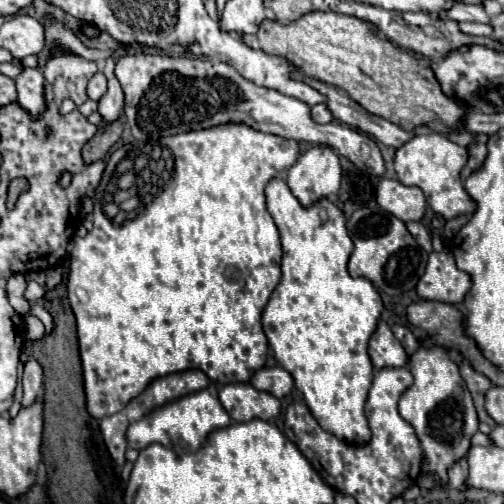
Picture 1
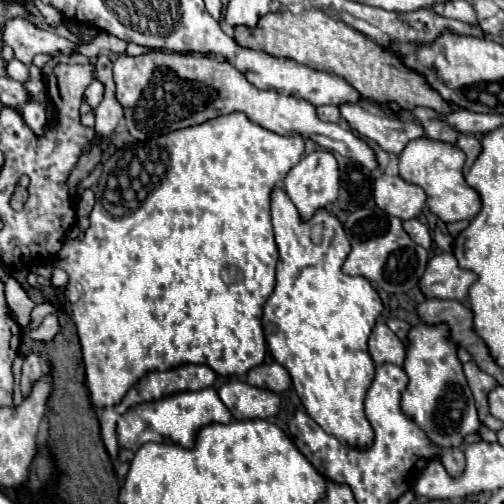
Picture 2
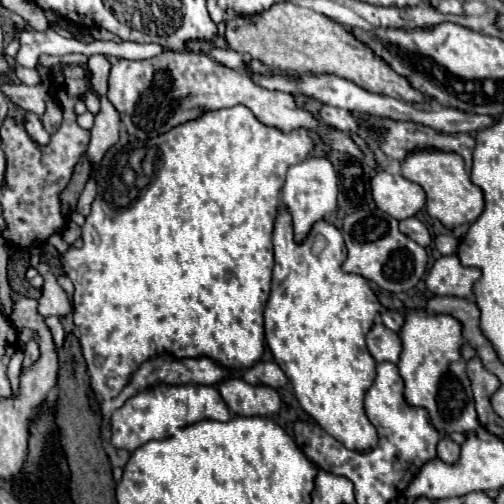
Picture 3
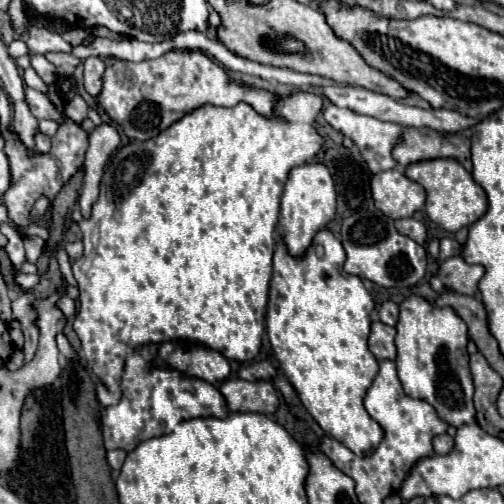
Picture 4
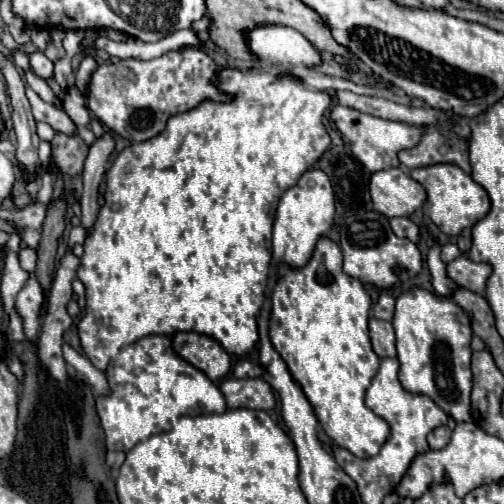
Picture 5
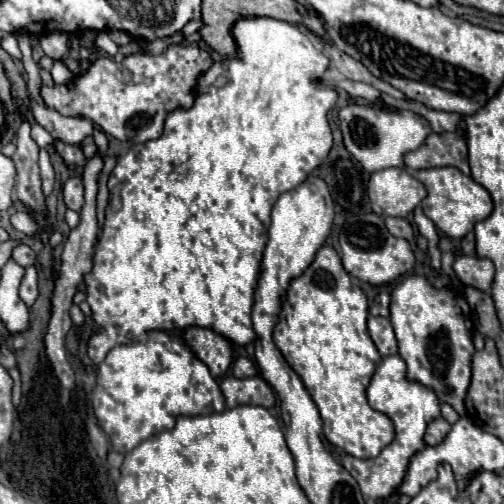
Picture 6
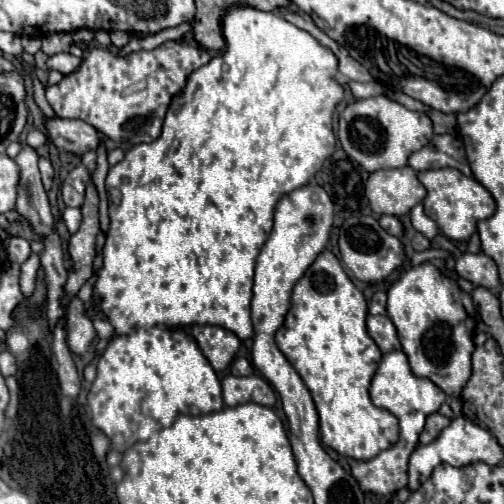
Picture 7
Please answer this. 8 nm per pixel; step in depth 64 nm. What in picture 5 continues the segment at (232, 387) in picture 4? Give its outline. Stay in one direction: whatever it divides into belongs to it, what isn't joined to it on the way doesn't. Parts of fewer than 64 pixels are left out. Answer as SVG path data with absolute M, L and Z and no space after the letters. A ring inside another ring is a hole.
M226 378L220 384L228 408L264 408L272 410L276 404L274 392L264 378Z

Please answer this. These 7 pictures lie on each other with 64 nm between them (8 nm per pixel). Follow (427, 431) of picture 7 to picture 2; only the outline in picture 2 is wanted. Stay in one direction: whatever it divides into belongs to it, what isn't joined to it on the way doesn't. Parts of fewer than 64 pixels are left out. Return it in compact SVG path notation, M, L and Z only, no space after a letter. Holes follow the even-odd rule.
M442 448L440 462L444 464L444 468L452 476L460 476L460 472L464 470L464 452L462 452L462 448Z

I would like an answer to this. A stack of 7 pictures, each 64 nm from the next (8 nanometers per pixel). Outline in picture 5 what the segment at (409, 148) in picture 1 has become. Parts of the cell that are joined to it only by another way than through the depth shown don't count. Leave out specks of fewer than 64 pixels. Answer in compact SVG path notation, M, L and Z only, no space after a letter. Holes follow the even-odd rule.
M434 164L426 168L414 168L410 176L416 182L420 182L428 192L428 198L422 206L424 214L448 236L458 236L464 228L472 228L478 220L482 220L490 212L488 192L480 184L476 184L472 176L468 176L462 168L454 164Z

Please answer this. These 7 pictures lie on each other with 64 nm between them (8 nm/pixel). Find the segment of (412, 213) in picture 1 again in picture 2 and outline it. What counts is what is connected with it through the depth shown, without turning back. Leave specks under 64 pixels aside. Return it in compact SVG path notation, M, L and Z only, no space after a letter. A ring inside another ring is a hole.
M378 176L374 182L374 200L378 208L400 220L416 218L426 202L426 194L420 186L402 180L400 176Z

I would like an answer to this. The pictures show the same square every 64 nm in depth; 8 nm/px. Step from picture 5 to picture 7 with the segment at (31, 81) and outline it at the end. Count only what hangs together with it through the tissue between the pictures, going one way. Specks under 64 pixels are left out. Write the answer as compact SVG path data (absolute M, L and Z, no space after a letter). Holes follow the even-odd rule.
M164 42L154 50L130 52L126 56L118 56L118 52L102 46L90 50L78 70L50 86L46 98L60 118L84 120L114 142L128 142L132 146L154 142L160 136L172 96L184 88L186 76L208 60L210 56L204 48L184 42Z

